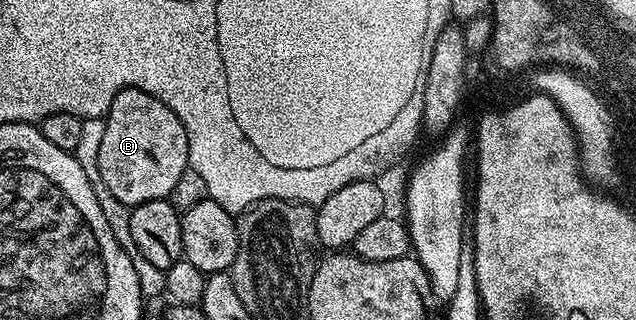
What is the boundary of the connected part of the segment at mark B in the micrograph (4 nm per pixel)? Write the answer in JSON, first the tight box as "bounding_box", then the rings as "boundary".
{"bounding_box":[96,87,189,209],"boundary":[[[124,87],[111,101],[109,114],[103,119],[104,123],[101,140],[97,143],[96,178],[99,183],[101,178],[100,186],[105,186],[113,201],[126,209],[138,207],[140,203],[147,201],[168,199],[175,189],[175,181],[179,181],[179,177],[183,177],[189,167],[189,142],[179,117],[175,117],[175,113],[167,109],[163,101],[151,97],[151,93],[143,93],[143,89],[138,87]]]}

